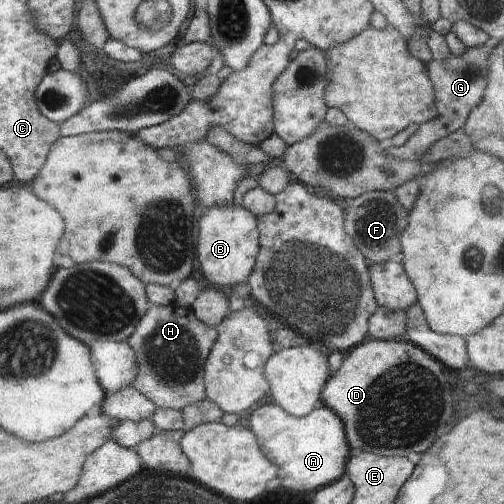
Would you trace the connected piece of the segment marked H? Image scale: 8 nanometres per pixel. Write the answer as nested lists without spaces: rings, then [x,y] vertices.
[[[173,303],[170,306],[154,306],[138,326],[138,330],[129,339],[132,348],[139,356],[140,374],[134,380],[134,386],[151,398],[159,408],[174,408],[184,411],[192,404],[201,403],[209,395],[206,386],[206,367],[211,352],[220,338],[220,328],[206,324],[198,318],[192,307]]]

